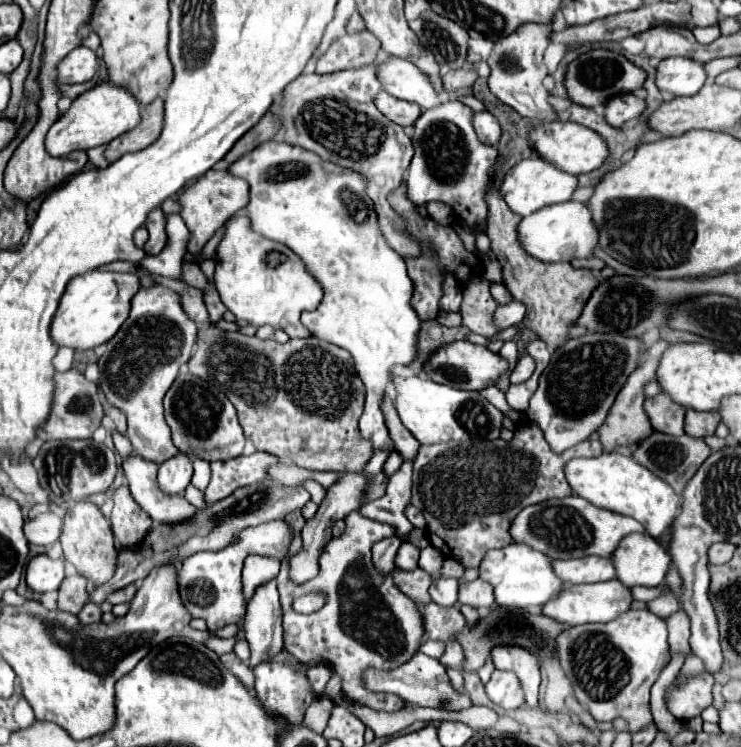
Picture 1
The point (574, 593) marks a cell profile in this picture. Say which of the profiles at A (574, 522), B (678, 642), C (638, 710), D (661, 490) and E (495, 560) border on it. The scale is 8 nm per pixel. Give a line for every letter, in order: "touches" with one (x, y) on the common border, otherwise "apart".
A: apart
B: apart
C: touches (598, 622)
D: apart
E: touches (554, 596)

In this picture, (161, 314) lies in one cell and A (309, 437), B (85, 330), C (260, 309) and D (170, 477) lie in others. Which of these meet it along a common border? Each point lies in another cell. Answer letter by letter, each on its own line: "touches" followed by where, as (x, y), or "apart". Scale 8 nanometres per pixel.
A: touches (194, 345)
B: touches (126, 318)
C: apart
D: touches (168, 458)

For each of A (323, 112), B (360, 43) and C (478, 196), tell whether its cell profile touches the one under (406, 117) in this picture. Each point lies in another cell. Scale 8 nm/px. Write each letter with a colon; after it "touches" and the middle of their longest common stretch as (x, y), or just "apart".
A: touches (383, 113)
B: apart
C: touches (417, 117)

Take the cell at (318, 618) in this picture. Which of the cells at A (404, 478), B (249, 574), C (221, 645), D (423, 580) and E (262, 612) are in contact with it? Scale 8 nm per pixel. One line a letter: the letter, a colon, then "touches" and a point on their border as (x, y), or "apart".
A: touches (378, 520)
B: touches (279, 569)
C: apart
D: touches (401, 591)
E: touches (281, 613)

